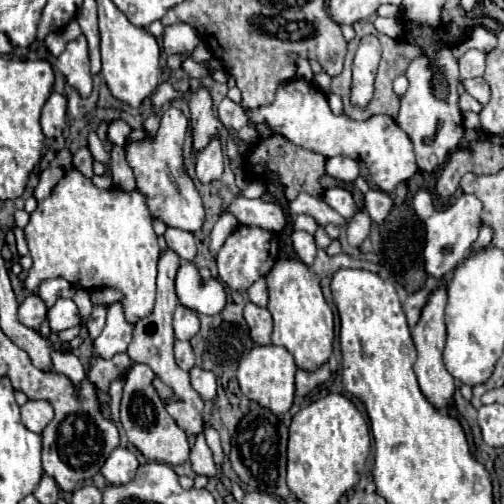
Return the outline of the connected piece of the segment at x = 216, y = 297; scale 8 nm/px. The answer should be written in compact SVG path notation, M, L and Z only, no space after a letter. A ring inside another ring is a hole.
M182 262L176 276L176 294L180 304L192 308L194 312L202 314L218 314L226 304L224 286L210 278L210 282L202 284L198 270L192 262Z

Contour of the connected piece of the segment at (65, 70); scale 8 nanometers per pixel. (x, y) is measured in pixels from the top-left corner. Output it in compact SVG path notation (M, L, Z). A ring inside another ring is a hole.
M84 34L66 44L66 50L60 54L56 62L56 68L66 76L66 82L80 92L80 96L86 98L92 92L90 58Z

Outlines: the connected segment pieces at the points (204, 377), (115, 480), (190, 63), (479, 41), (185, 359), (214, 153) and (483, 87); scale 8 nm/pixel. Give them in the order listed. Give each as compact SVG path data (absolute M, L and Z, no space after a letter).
M194 366L190 370L190 382L192 388L204 398L204 400L212 400L216 396L216 376L208 370L202 370L198 366Z
M118 446L104 462L102 476L106 478L108 484L126 484L134 478L136 468L138 468L136 456L128 448Z
M190 56L182 62L182 68L188 72L188 76L190 78L202 78L208 70L206 70L206 64L198 64L198 62L194 62Z
M478 26L478 30L472 32L470 40L466 40L466 42L452 48L452 54L454 54L454 58L460 58L470 48L480 48L482 52L490 52L494 46L496 46L496 34L486 30L484 26Z
M176 340L174 344L174 354L176 354L176 364L182 368L182 370L190 370L194 366L194 352L192 352L192 346L190 342L180 342Z
M216 134L208 142L208 146L198 152L196 176L200 178L200 182L206 184L212 180L218 180L222 176L222 168L224 168L224 152L222 152L222 144L220 144L220 136Z
M484 78L464 80L462 84L464 84L466 92L468 92L468 94L472 94L480 104L486 104L486 102L490 100L490 88L488 88L488 84L486 84L486 80L484 80Z

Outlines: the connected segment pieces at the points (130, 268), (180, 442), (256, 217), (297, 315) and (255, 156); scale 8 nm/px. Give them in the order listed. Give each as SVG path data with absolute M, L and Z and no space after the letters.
M66 168L60 182L52 188L52 194L38 202L38 208L30 214L30 222L24 228L30 256L34 260L28 278L24 280L30 292L36 292L40 282L46 278L62 276L72 282L74 288L118 288L124 294L124 310L128 322L138 322L148 316L156 298L156 262L160 256L158 238L152 228L152 216L148 214L144 196L138 190L124 192L118 188L96 188L90 178L80 174L76 168Z
M134 364L124 382L124 394L120 404L120 424L128 436L128 440L148 458L156 462L166 462L170 466L178 466L188 460L190 440L188 434L176 424L176 420L166 412L164 402L154 388L156 374L148 364Z
M238 194L228 206L228 210L238 218L240 224L246 224L246 226L260 226L272 232L282 232L282 228L286 226L284 210L278 204L266 202L262 198L250 200Z
M284 258L266 274L266 284L270 294L268 310L274 318L272 344L288 348L298 368L316 370L330 358L334 341L334 314L324 300L318 278L302 260Z
M270 136L268 140L260 140L247 153L247 156L243 156L247 171L255 170L256 173L262 174L267 172L263 170L268 169L276 172L280 182L286 188L286 198L288 200L294 200L300 192L308 192L312 196L320 196L324 192L324 188L320 186L320 178L326 174L326 168L324 168L326 158L322 154L298 148L282 136Z

